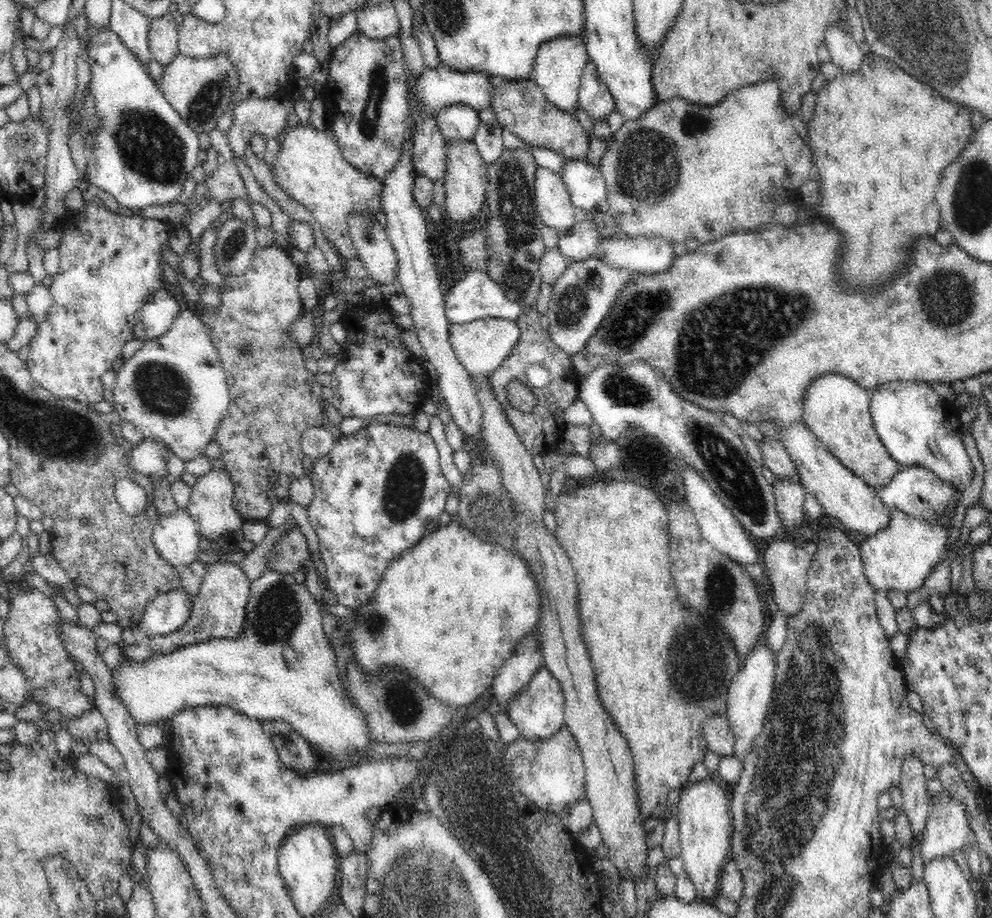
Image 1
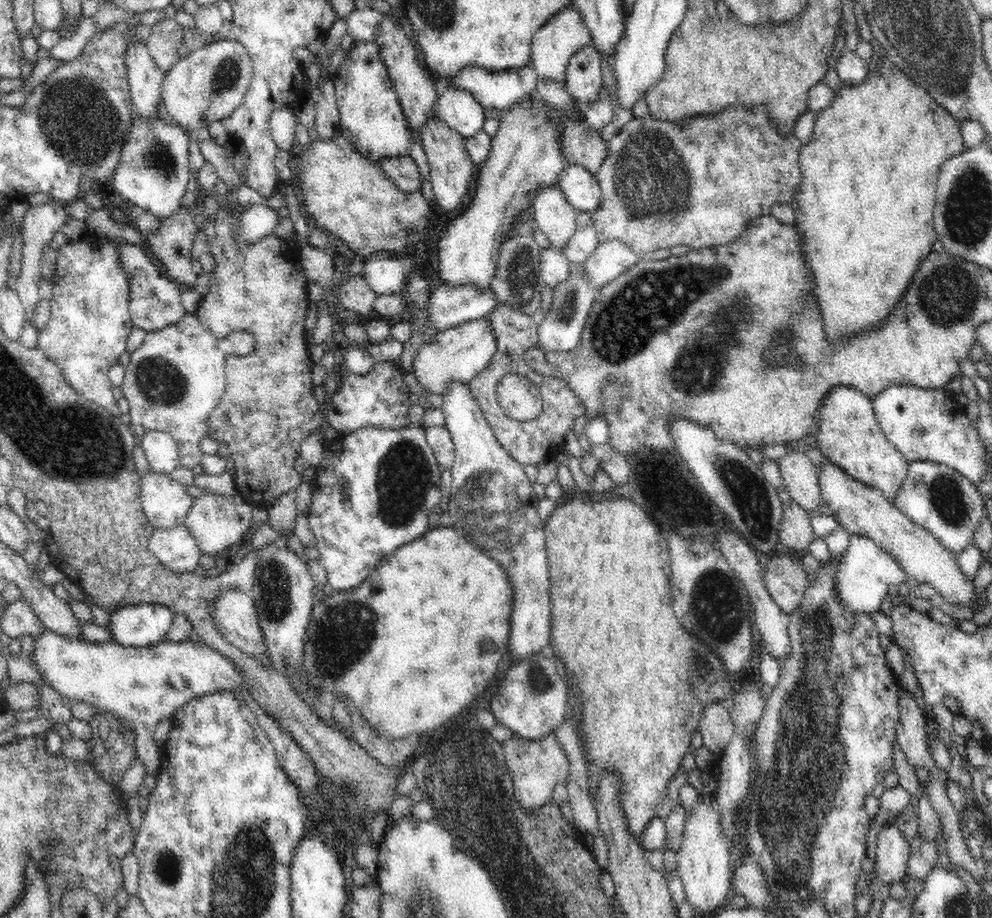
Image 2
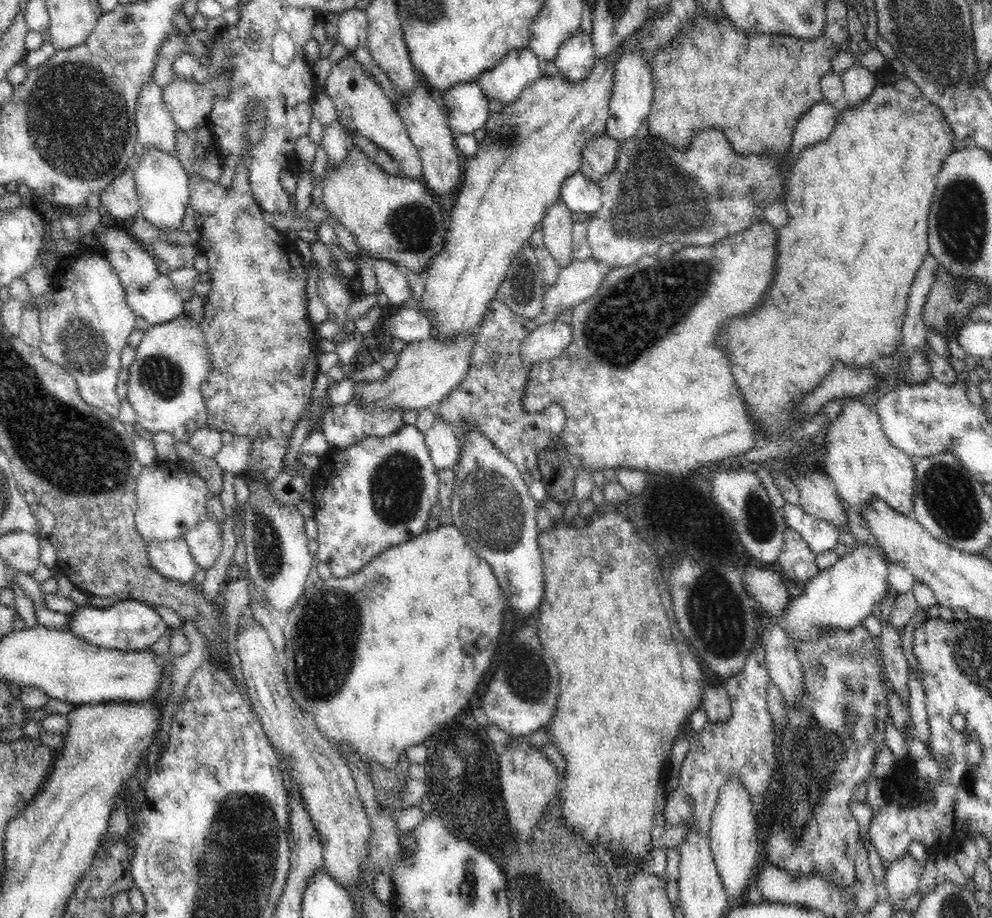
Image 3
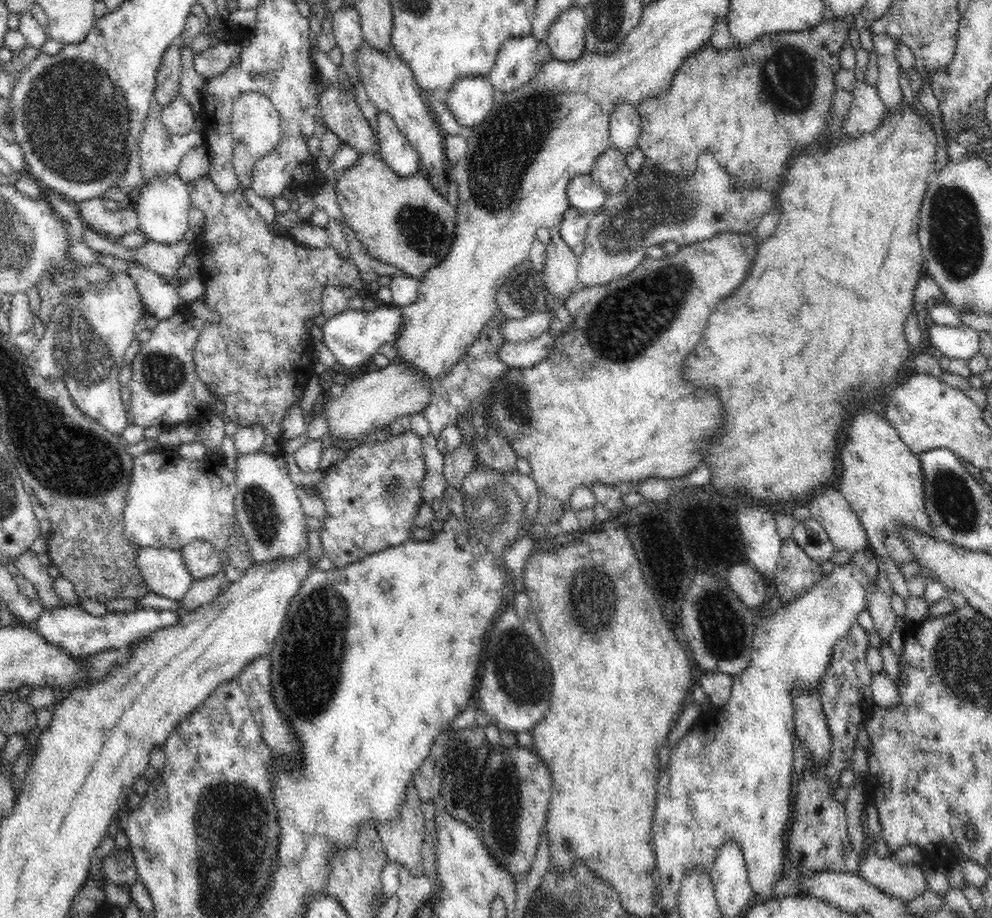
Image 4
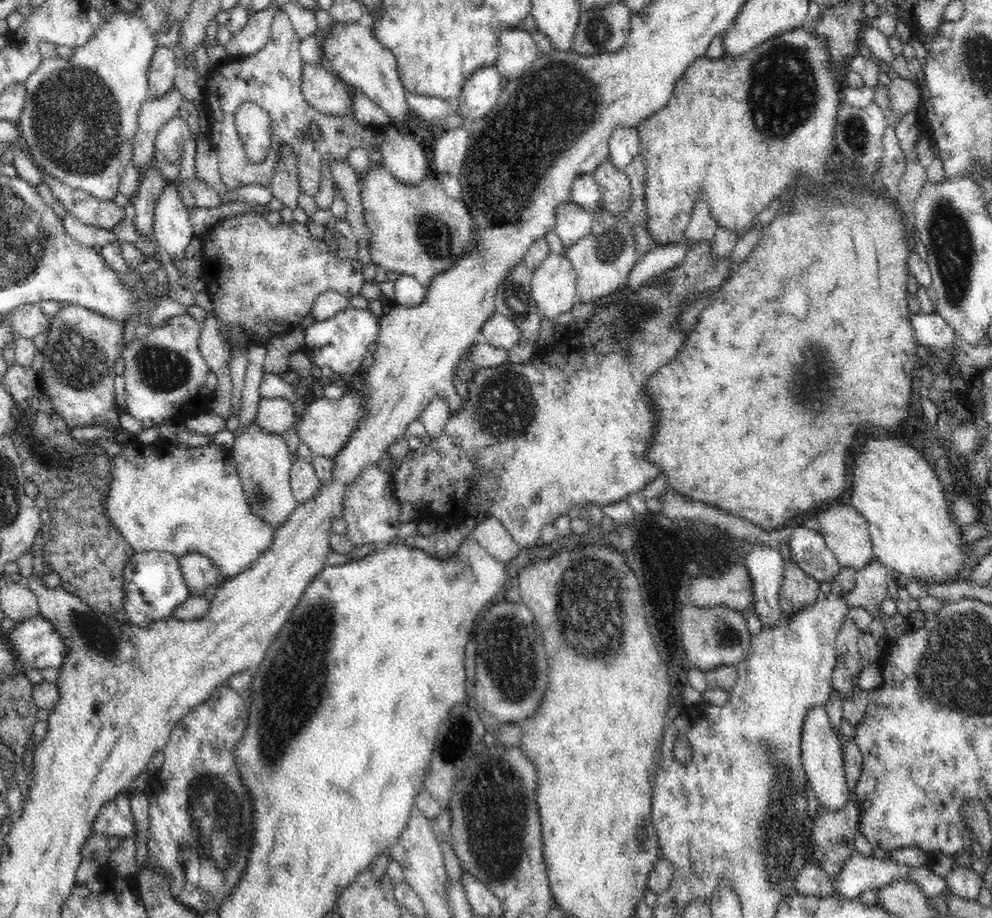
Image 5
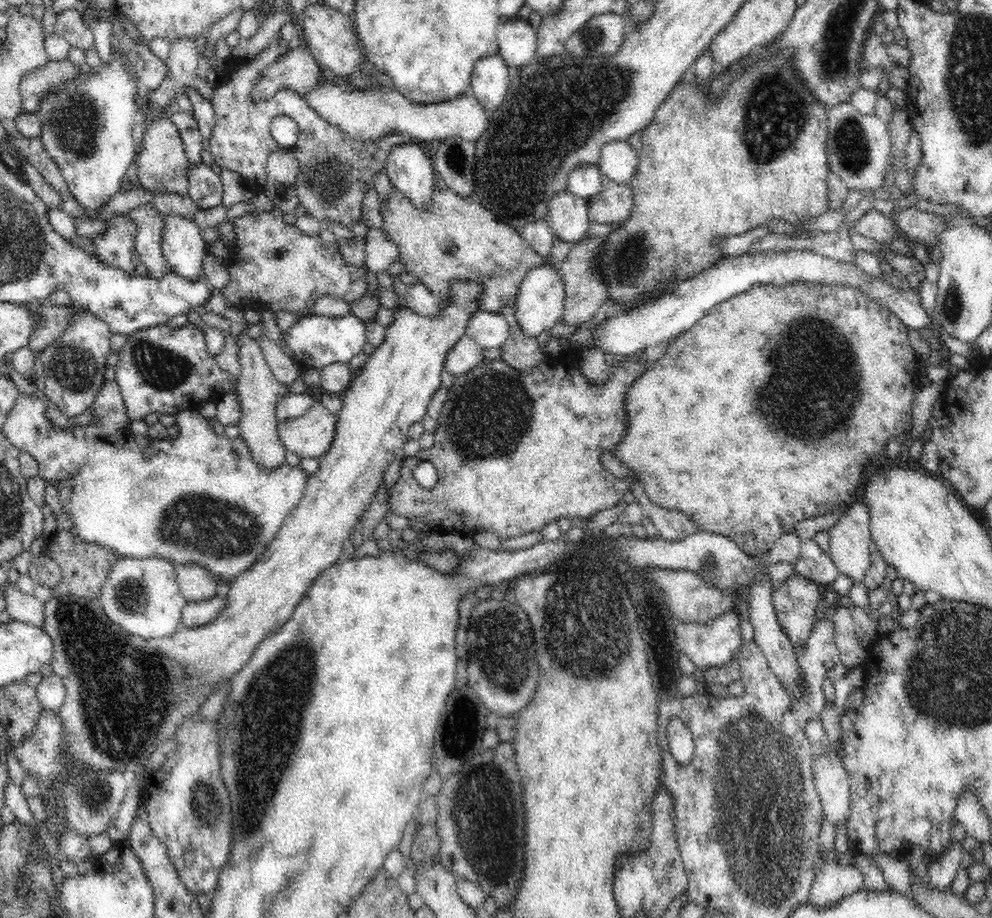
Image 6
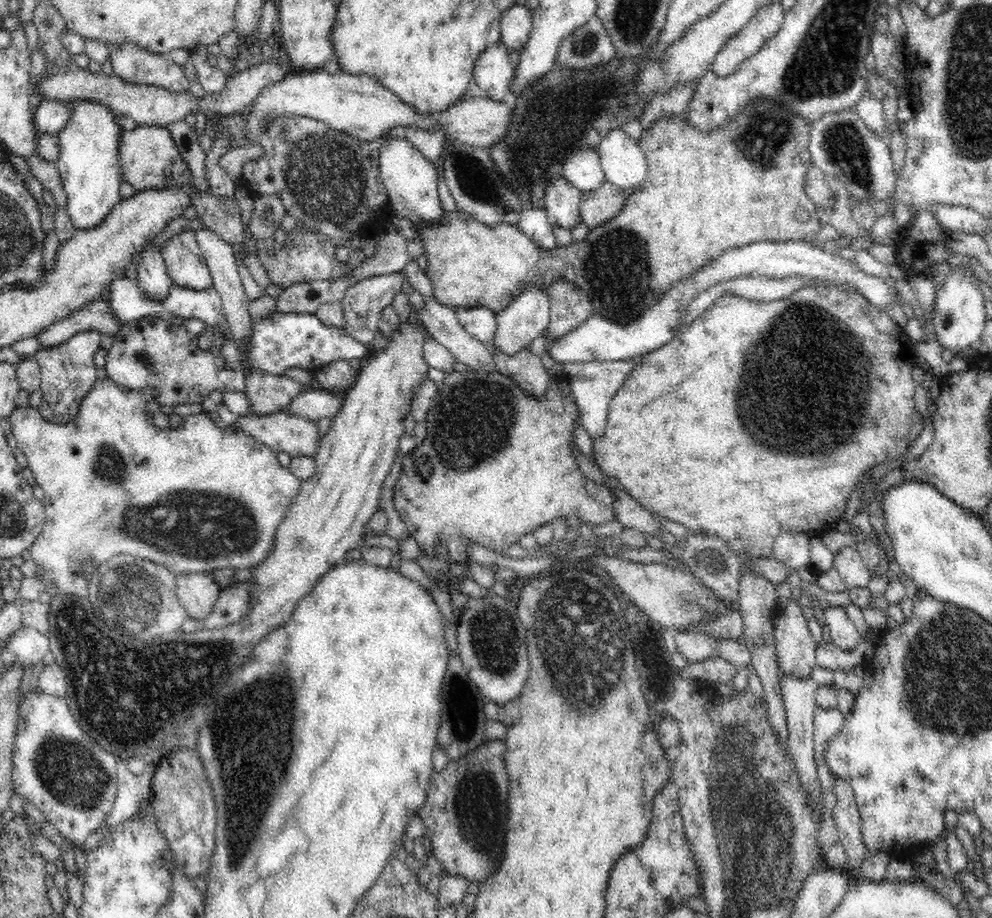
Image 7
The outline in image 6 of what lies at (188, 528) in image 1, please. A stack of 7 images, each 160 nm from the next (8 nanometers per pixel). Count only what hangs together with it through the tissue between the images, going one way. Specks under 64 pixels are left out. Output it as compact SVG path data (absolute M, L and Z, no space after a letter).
M119 556L100 587L99 605L106 616L130 634L145 638L172 636L181 626L186 599L180 595L175 565L160 557L137 559Z

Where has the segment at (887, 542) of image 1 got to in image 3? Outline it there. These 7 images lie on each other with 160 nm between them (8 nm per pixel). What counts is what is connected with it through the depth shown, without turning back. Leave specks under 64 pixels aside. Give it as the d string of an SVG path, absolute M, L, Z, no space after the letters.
M860 543L850 554L844 558L839 558L836 564L826 570L821 570L814 578L811 578L806 584L806 590L798 596L792 598L789 605L776 617L777 622L788 635L790 642L795 645L800 640L813 640L814 637L820 636L820 632L830 628L851 629L854 626L864 622L866 616L874 614L872 606L878 604L884 598L888 585L886 584L886 562L876 554L866 543Z

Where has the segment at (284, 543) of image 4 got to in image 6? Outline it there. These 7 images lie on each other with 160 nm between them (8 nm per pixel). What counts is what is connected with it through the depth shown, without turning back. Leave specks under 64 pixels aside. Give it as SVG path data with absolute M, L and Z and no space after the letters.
M244 328L238 340L238 347L240 349L240 380L238 380L238 393L240 403L240 420L237 422L239 426L239 435L244 439L246 445L252 452L254 461L264 467L264 469L275 469L277 466L286 464L286 449L280 443L276 427L276 406L278 400L282 396L289 393L289 386L280 384L272 374L272 370L268 367L264 354L262 354L257 340L253 340L248 336L248 329Z

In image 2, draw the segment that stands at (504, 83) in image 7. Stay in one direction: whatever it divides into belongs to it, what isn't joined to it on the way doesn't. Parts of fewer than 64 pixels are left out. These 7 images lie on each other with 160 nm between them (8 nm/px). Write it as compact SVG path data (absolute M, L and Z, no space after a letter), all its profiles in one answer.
M448 87L437 96L437 118L465 139L483 129L483 107L466 89Z

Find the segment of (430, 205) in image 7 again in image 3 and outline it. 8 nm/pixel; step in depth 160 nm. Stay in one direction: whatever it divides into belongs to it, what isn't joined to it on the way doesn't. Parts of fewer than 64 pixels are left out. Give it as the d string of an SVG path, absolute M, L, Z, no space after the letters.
M352 55L333 63L327 79L322 83L324 90L335 104L338 121L345 130L364 136L376 146L386 151L400 165L401 174L411 179L421 179L422 161L417 148L412 144L406 125L396 113L395 107L384 93L384 89L362 68Z

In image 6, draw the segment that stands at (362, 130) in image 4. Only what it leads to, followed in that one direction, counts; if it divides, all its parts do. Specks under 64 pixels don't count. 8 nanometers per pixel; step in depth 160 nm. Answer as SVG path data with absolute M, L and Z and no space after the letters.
M296 43L288 54L259 74L251 90L251 100L268 100L280 90L287 88L302 98L328 77L307 47Z

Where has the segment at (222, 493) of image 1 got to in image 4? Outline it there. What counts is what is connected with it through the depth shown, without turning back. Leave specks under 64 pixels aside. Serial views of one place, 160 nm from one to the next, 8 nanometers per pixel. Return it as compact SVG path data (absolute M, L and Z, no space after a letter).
M192 540L181 549L184 564L194 581L216 576L221 569L221 556L215 545L208 540Z

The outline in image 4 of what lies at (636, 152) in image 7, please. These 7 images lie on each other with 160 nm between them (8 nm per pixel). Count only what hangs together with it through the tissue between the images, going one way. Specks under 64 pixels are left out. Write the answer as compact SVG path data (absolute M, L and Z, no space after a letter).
M627 101L616 104L616 111L610 118L610 145L624 155L630 154L636 146L641 131L639 109Z

